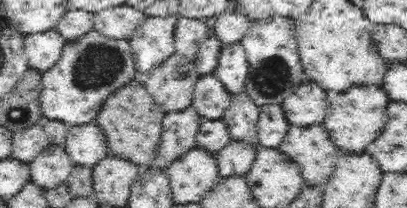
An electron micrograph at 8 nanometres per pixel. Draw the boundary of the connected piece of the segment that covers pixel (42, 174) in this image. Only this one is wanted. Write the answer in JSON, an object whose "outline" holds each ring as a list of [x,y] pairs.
{"outline":[[[50,145],[30,163],[31,183],[43,191],[65,184],[74,165],[65,146]]]}

